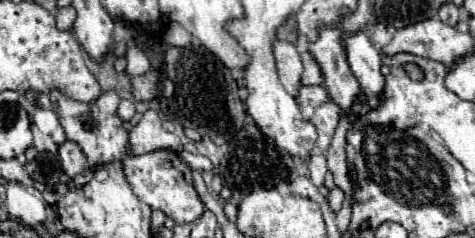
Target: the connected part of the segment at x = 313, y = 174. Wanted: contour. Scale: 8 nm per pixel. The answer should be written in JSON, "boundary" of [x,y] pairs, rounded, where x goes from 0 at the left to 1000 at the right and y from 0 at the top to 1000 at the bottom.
{"boundary":[[[655,647],[646,672],[646,706],[651,706],[651,748],[663,782],[680,782],[684,731],[688,731],[688,681],[684,681],[684,647]]]}

